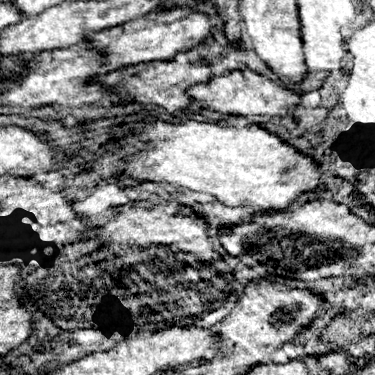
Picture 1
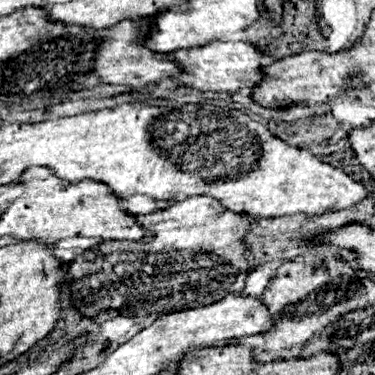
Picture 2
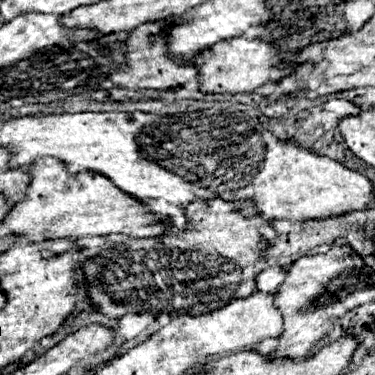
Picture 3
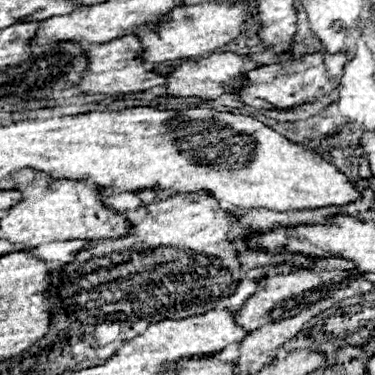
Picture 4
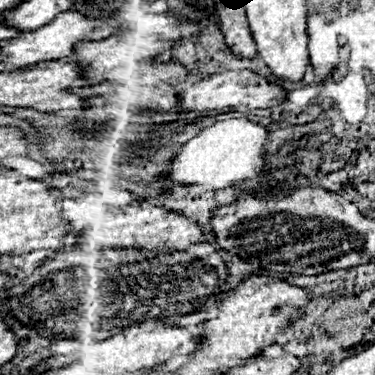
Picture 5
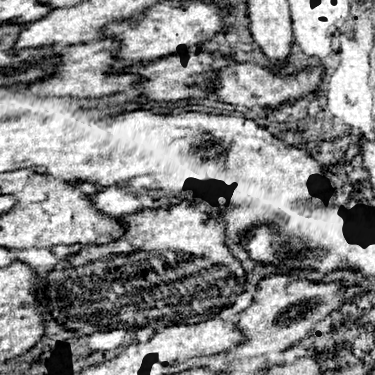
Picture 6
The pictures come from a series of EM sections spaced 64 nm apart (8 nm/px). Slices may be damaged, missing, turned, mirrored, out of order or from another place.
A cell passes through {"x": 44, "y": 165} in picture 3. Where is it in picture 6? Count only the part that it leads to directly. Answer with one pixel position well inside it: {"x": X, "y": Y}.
{"x": 45, "y": 215}

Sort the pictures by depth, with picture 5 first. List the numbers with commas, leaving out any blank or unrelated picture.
5, 1, 6, 4, 2, 3

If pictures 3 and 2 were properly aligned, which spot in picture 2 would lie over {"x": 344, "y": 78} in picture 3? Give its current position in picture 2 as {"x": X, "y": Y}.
{"x": 340, "y": 86}

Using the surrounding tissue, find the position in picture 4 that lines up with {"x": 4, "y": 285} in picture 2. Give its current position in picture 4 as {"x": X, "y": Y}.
{"x": 9, "y": 285}

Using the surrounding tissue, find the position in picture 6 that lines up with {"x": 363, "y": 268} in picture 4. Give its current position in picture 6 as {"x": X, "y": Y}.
{"x": 369, "y": 270}

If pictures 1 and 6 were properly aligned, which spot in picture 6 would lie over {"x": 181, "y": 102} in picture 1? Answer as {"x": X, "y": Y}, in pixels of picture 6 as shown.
{"x": 172, "y": 98}

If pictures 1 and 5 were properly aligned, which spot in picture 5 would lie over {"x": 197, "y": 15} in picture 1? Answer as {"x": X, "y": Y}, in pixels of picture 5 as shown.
{"x": 200, "y": 12}

